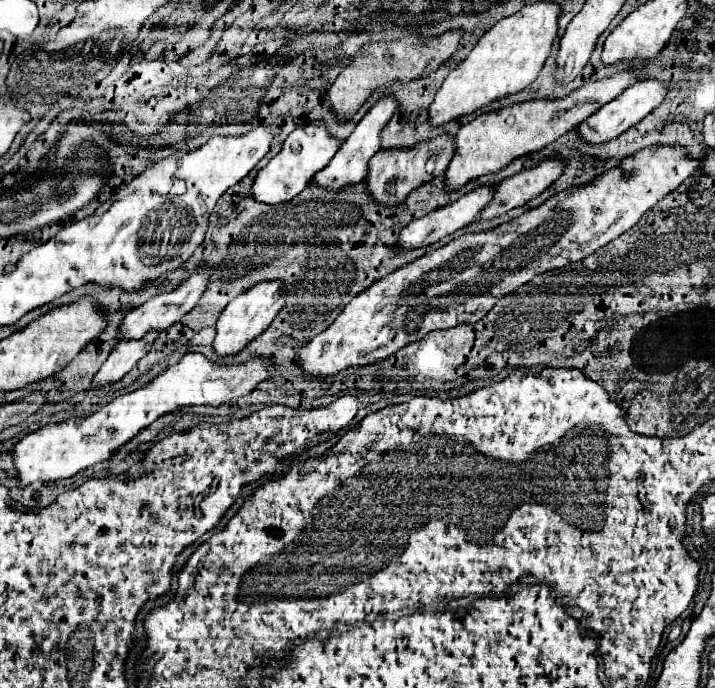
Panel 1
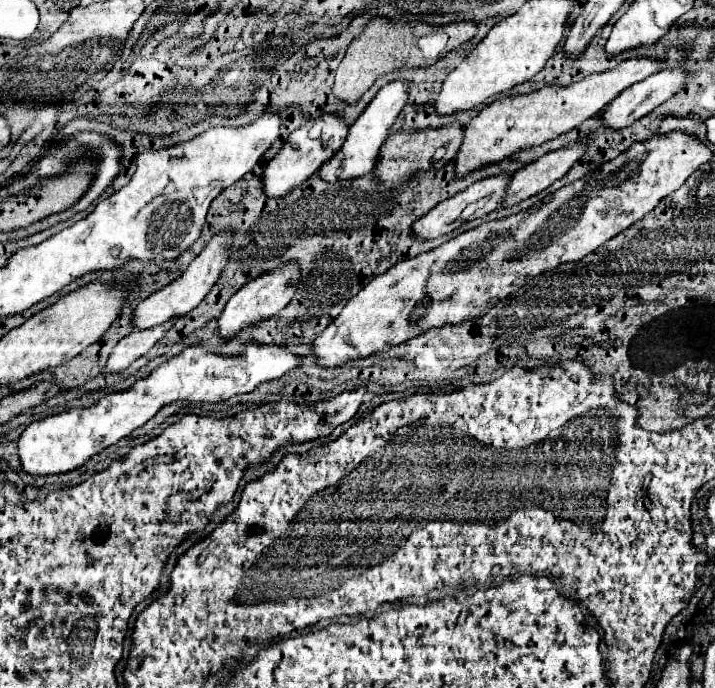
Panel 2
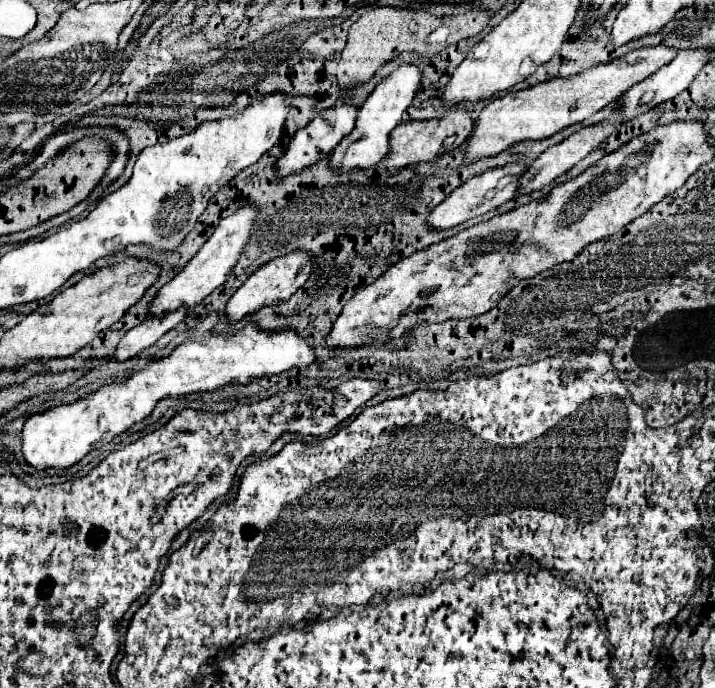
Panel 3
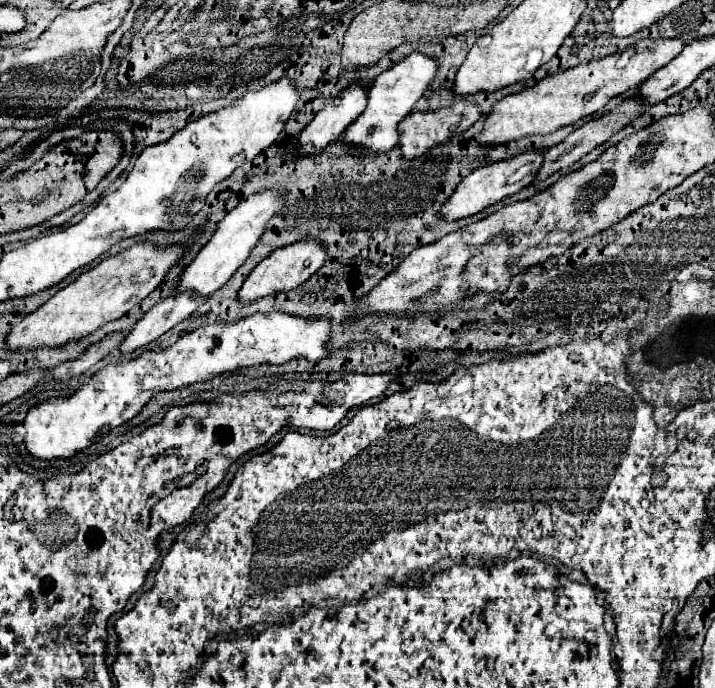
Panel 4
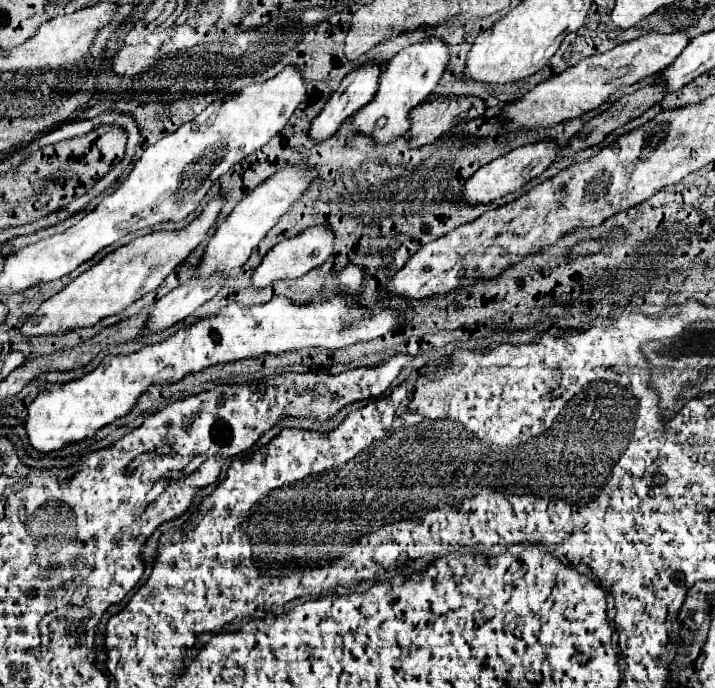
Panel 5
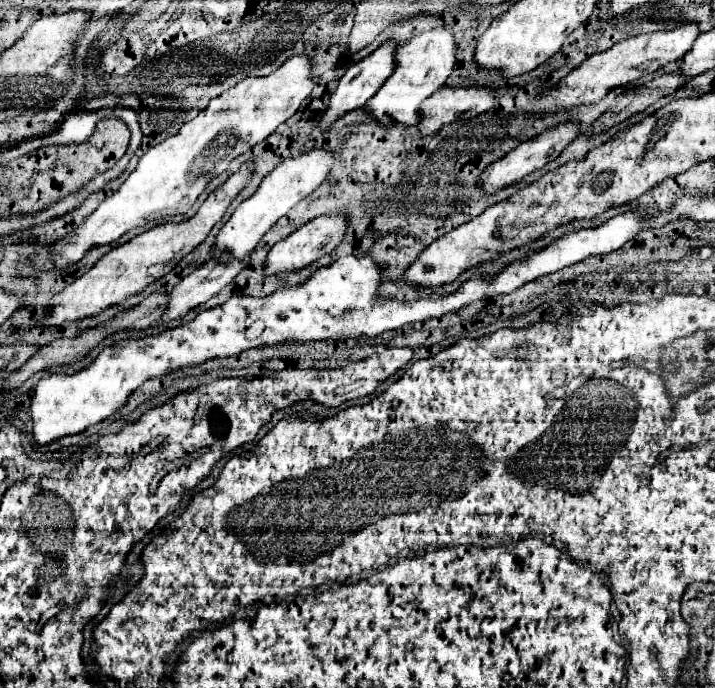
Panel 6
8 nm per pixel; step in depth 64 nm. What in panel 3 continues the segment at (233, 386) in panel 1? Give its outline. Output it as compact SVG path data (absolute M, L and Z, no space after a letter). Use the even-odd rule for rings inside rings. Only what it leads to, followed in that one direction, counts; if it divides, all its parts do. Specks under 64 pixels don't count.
M248 324L240 332L232 334L230 338L220 334L206 334L200 340L186 340L180 344L168 358L162 360L150 360L140 372L134 372L124 384L114 382L112 386L100 388L100 392L88 394L82 400L76 400L68 406L56 406L48 412L30 416L22 430L22 454L26 464L30 464L36 470L46 468L70 468L78 464L88 452L94 448L100 448L114 440L114 436L130 430L136 422L142 422L152 414L156 408L156 402L162 398L178 398L178 396L190 396L190 394L204 394L214 392L220 388L226 388L230 384L248 386L258 378L264 376L276 376L290 368L302 368L314 362L314 350L310 348L306 338L300 338L292 330L278 330L278 332L260 332L254 324Z

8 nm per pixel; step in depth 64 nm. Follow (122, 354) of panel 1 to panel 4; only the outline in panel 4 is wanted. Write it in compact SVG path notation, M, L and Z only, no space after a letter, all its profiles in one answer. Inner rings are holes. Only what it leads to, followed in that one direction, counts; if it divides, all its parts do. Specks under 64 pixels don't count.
M186 292L164 298L152 310L148 310L142 320L136 322L136 326L120 344L120 352L130 354L138 348L148 346L150 342L160 338L164 332L168 332L170 328L186 320L204 300L206 300L204 296L188 296Z

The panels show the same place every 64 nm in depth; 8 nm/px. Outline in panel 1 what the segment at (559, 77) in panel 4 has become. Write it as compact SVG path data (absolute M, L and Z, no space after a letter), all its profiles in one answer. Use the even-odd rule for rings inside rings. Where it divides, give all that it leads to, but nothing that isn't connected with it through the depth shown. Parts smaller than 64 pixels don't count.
M626 70L598 82L590 80L562 100L532 100L532 102L516 104L512 108L498 110L498 112L480 114L476 120L462 126L456 134L454 158L450 160L444 174L446 190L448 192L460 190L470 180L476 180L486 174L494 174L506 168L512 160L542 150L544 146L552 144L560 136L568 134L572 128L576 128L580 122L592 116L592 112L602 108L608 100L616 98L626 86L630 86L636 80L638 80L638 74Z

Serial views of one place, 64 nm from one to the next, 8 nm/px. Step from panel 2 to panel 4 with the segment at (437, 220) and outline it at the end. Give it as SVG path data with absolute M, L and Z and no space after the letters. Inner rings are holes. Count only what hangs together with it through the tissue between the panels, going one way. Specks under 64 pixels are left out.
M532 150L532 152L518 154L518 156L510 158L510 160L486 164L486 166L474 170L472 174L468 174L458 184L458 188L454 190L454 194L444 202L444 206L440 208L440 216L444 220L448 220L448 222L462 220L462 218L468 218L468 216L474 216L474 214L486 210L488 206L492 206L492 204L508 198L508 196L518 194L524 186L528 186L534 180L536 172L540 170L540 164L542 164L542 152Z

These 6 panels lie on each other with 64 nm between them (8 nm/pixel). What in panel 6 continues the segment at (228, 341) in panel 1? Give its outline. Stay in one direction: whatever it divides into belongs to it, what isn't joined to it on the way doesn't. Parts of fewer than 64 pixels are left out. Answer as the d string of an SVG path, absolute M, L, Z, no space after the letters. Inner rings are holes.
M332 214L332 216L320 216L320 218L314 218L310 220L308 224L304 224L302 228L298 228L296 232L292 232L288 238L276 242L268 256L266 256L266 262L264 262L264 276L272 276L272 274L282 274L282 272L296 272L296 270L302 270L310 264L314 264L316 260L320 260L322 256L330 254L338 244L340 240L344 238L344 232L346 232L346 218L340 216L340 214Z

